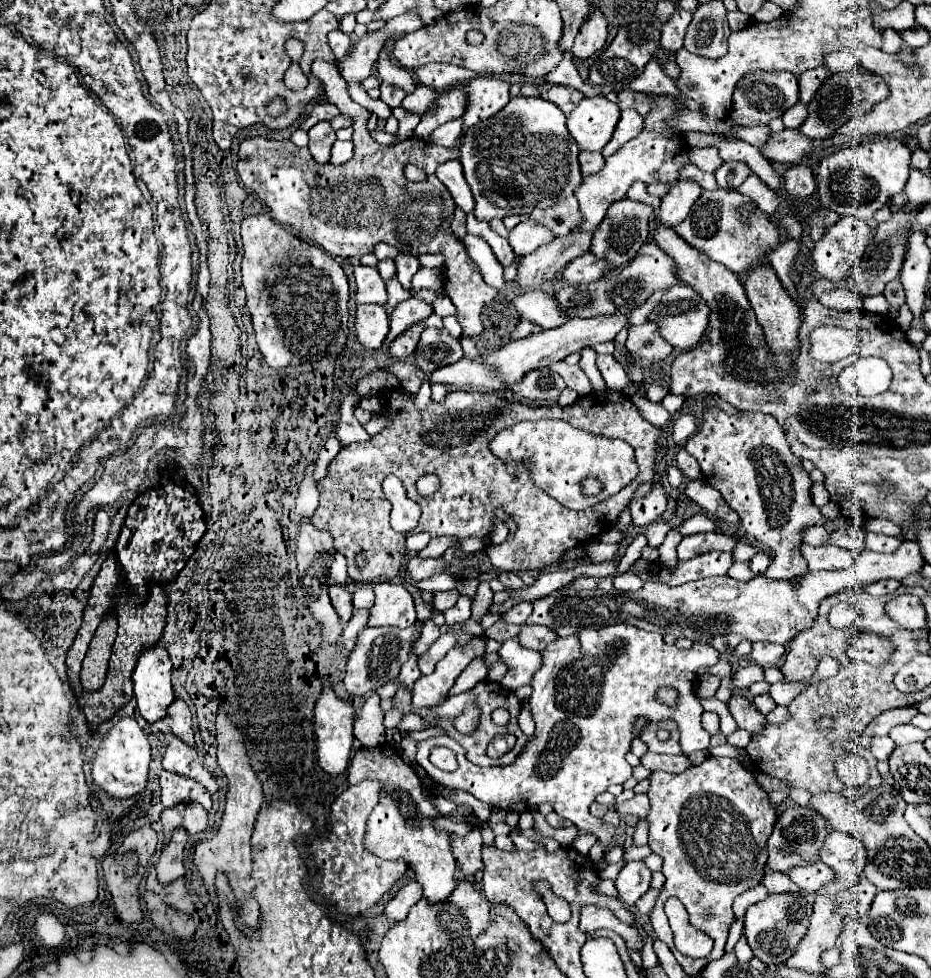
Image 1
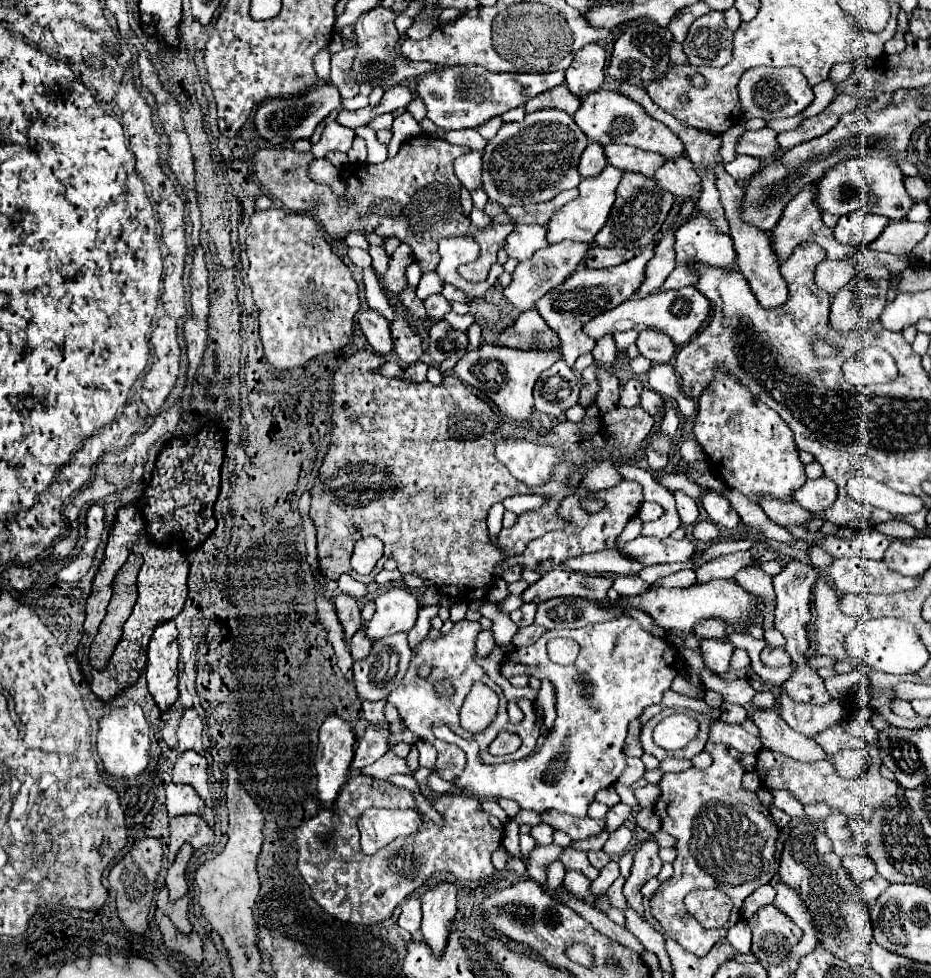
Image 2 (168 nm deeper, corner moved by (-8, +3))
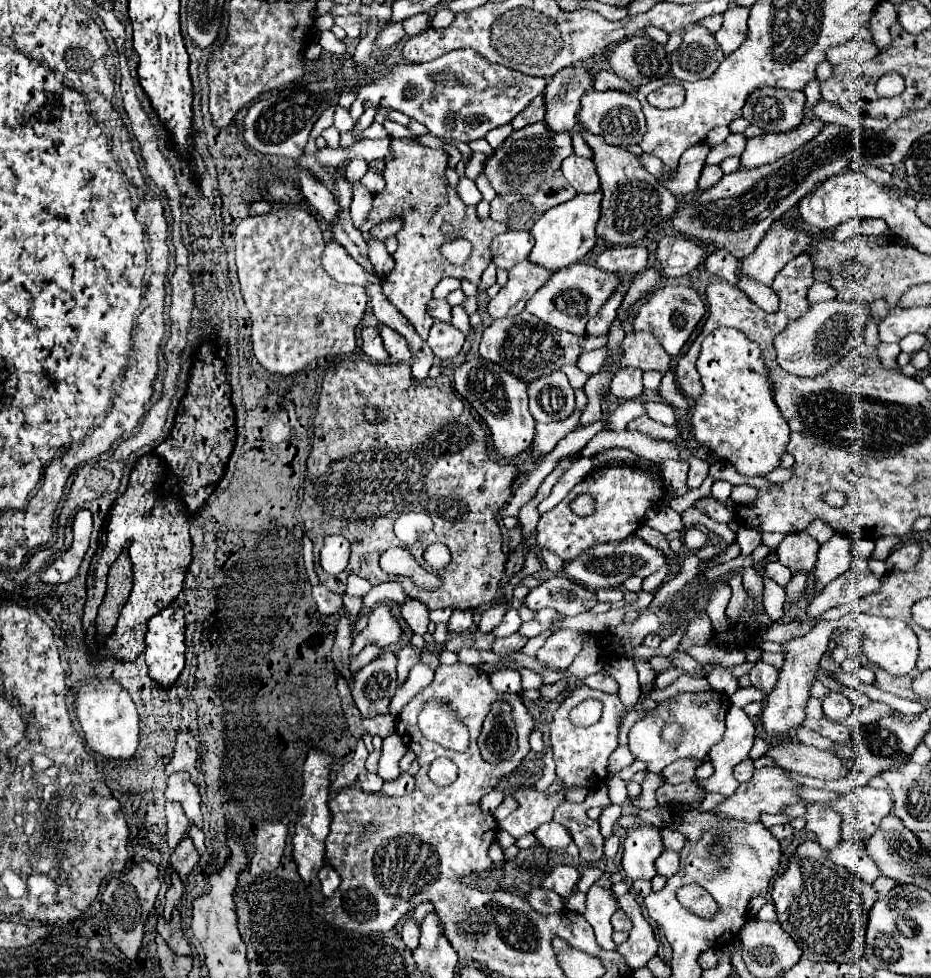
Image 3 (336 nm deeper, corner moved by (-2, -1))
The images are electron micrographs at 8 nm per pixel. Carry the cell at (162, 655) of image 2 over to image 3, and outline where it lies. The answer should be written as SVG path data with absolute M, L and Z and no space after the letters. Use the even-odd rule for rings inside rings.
M177 602L169 604L167 608L163 608L157 616L153 616L147 622L145 646L147 646L145 660L147 660L151 678L161 682L161 686L165 686L165 688L173 686L185 666L185 612Z

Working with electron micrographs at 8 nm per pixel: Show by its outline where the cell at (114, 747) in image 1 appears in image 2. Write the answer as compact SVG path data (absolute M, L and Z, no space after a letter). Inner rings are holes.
M129 702L121 708L115 708L109 716L99 720L99 736L97 736L97 750L103 760L103 768L109 776L115 778L137 778L147 762L149 762L149 724L143 716L143 710L139 704Z

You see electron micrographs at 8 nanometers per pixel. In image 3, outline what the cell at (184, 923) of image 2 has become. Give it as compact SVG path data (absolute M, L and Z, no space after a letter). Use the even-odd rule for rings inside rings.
M175 914L175 918L171 918L171 922L165 922L165 918L161 916L159 922L157 922L157 932L161 934L161 938L169 944L169 948L175 954L191 954L191 946L183 936L183 930L181 930L177 914Z

